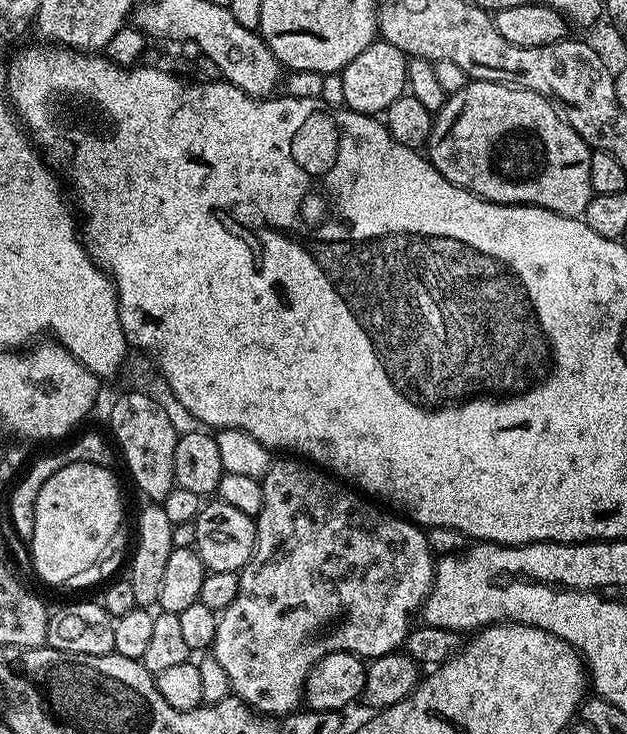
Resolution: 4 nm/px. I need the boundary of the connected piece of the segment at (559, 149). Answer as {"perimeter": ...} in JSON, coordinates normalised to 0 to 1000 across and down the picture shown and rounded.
{"perimeter":[[[754,109],[737,123],[716,129],[715,138],[705,144],[705,150],[694,154],[689,165],[689,181],[679,198],[679,217],[729,256],[742,256],[753,266],[767,267],[770,272],[780,272],[789,278],[850,278],[855,283],[869,283],[898,294],[917,294],[920,297],[930,296],[935,281],[943,275],[947,266],[941,253],[941,215],[944,210],[946,203],[906,170],[904,162],[895,157],[882,138],[837,120],[820,120],[813,114],[789,114],[780,109]]]}

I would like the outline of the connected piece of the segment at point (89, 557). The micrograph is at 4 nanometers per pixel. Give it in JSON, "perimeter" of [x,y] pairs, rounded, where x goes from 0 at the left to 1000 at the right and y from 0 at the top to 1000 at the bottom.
{"perimeter":[[[118,629],[99,635],[93,640],[93,646],[80,646],[80,651],[73,651],[73,657],[67,662],[67,668],[61,668],[61,678],[54,684],[54,728],[48,737],[51,745],[51,774],[72,790],[77,796],[102,796],[107,790],[115,790],[120,785],[128,785],[139,777],[145,768],[153,768],[159,763],[159,756],[172,747],[172,740],[185,730],[185,723],[191,719],[191,713],[198,708],[198,687],[191,683],[191,665],[185,661],[185,654],[179,650],[177,636],[164,632],[145,632],[144,629]]]}

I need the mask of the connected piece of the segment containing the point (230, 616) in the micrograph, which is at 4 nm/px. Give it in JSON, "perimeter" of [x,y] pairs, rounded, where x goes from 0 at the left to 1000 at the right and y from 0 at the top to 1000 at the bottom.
{"perimeter":[[[440,624],[429,632],[427,642],[418,650],[418,695],[405,707],[408,743],[402,751],[402,759],[380,781],[383,792],[373,820],[367,820],[367,826],[360,826],[357,832],[349,835],[335,892],[348,902],[348,907],[354,907],[354,913],[360,913],[360,924],[367,928],[367,937],[373,947],[389,955],[404,970],[458,975],[480,963],[488,924],[499,907],[520,891],[566,888],[576,896],[598,896],[633,887],[643,879],[646,869],[660,854],[657,838],[662,834],[665,838],[675,830],[676,816],[683,813],[689,790],[695,786],[692,753],[683,741],[678,721],[671,715],[659,714],[656,708],[630,696],[614,695],[604,685],[550,662],[522,642],[478,624]]]}

